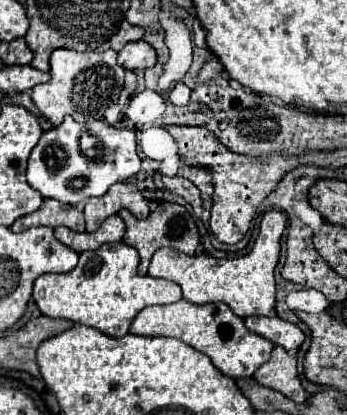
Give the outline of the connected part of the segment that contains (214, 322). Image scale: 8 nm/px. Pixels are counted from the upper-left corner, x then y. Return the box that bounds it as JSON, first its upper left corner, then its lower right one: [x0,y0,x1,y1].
[130,299,274,379]

